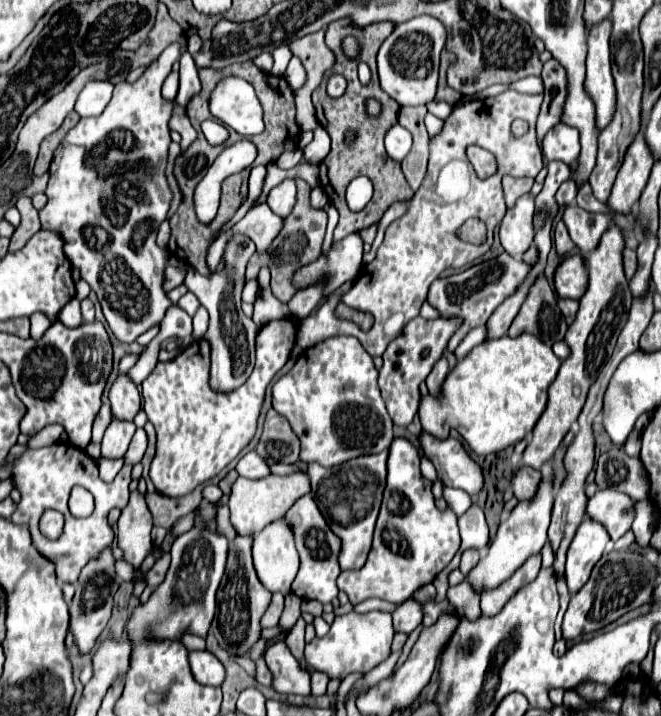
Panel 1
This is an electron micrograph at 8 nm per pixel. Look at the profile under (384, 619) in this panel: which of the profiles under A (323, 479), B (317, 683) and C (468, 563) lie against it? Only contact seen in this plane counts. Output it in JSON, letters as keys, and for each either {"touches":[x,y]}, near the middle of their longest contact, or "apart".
{"A":"apart","B":{"touches":[324,673]},"C":"apart"}

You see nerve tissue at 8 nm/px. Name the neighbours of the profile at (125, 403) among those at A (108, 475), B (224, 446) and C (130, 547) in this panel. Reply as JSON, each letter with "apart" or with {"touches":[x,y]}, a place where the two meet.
{"A":"apart","B":{"touches":[140,396]},"C":"apart"}

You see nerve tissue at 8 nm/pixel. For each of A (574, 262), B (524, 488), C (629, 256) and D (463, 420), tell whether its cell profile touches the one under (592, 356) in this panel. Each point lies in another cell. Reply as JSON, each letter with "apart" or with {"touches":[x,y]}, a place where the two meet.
{"A":{"touches":[587,280]},"B":{"touches":[529,467]},"C":{"touches":[623,266]},"D":{"touches":[547,398]}}

